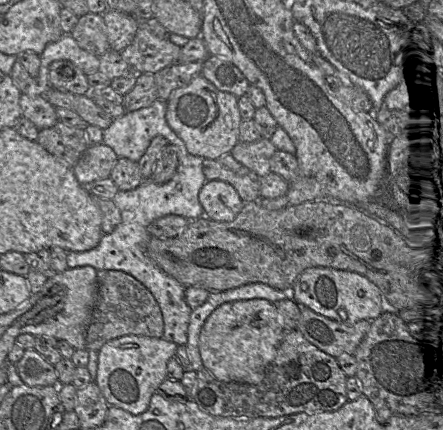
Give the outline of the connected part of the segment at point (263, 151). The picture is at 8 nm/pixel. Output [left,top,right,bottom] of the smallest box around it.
[230,138,276,177]

